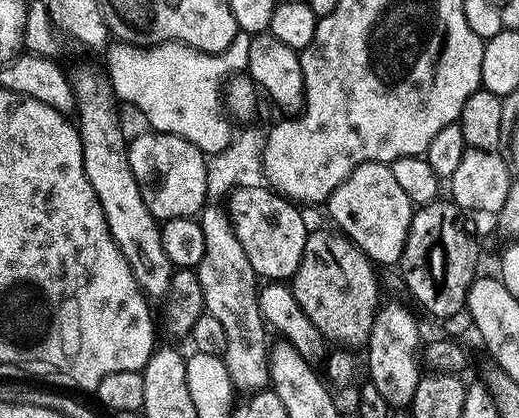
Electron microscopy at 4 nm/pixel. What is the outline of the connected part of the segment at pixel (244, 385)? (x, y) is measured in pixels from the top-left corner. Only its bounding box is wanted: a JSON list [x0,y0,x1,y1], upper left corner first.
[196,204,270,395]

